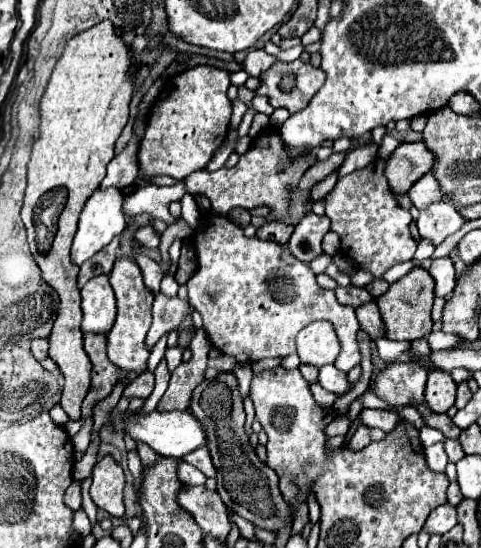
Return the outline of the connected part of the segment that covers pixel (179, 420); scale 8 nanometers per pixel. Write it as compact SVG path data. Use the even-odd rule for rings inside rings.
M118 410L112 412L112 420L116 430L126 430L134 440L142 440L146 442L156 454L162 456L172 456L172 458L182 458L190 452L194 452L194 448L206 446L206 434L202 432L202 424L198 422L198 418L194 418L192 412L150 412L148 416L140 416L140 414L118 414Z

